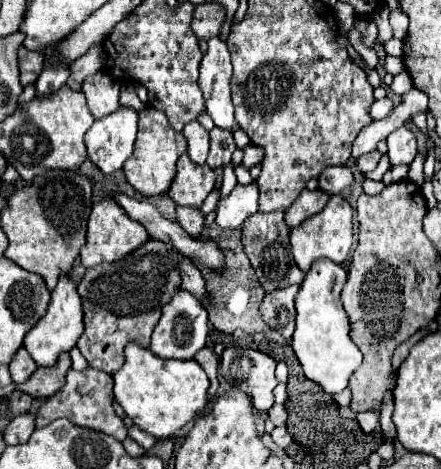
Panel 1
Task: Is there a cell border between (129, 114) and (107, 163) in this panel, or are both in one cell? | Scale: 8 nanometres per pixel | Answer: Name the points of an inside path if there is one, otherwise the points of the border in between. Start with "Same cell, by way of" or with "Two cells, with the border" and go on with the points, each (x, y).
Same cell, by way of (121, 155)

